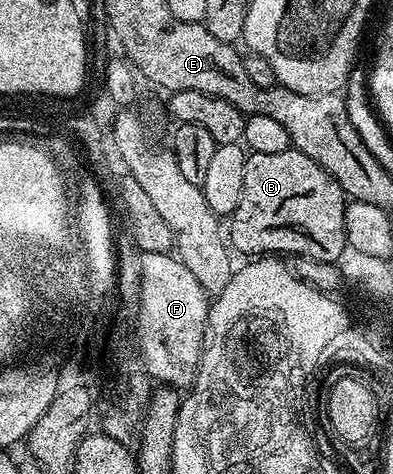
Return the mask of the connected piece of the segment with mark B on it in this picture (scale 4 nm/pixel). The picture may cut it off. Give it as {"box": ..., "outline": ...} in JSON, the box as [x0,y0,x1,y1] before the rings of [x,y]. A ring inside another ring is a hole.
{"box":[227,149,347,263],"outline":[[[295,149],[283,152],[250,153],[247,176],[243,176],[243,200],[227,222],[227,242],[245,256],[300,256],[316,261],[336,263],[347,245],[345,240],[345,207],[347,195],[341,185],[311,156]]]}

